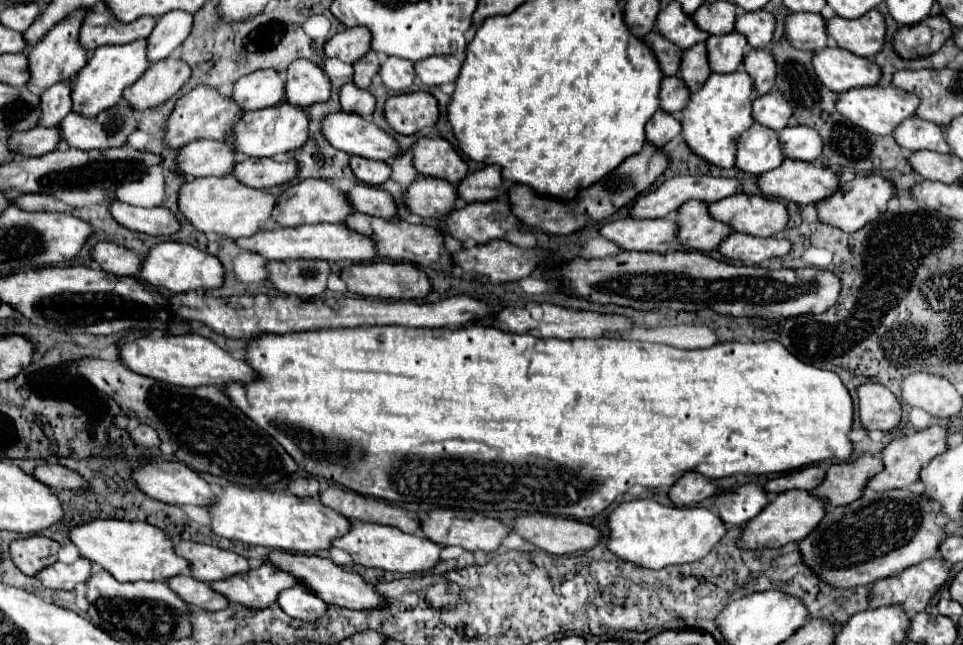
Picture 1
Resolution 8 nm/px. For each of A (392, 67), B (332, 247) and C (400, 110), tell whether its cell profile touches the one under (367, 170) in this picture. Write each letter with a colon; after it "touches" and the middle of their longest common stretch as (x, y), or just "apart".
A: apart
B: apart
C: apart

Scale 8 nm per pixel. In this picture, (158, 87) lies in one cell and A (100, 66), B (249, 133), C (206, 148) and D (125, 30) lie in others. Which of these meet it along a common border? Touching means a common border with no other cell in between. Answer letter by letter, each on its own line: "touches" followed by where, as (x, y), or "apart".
A: touches (136, 81)
B: apart
C: apart
D: apart

